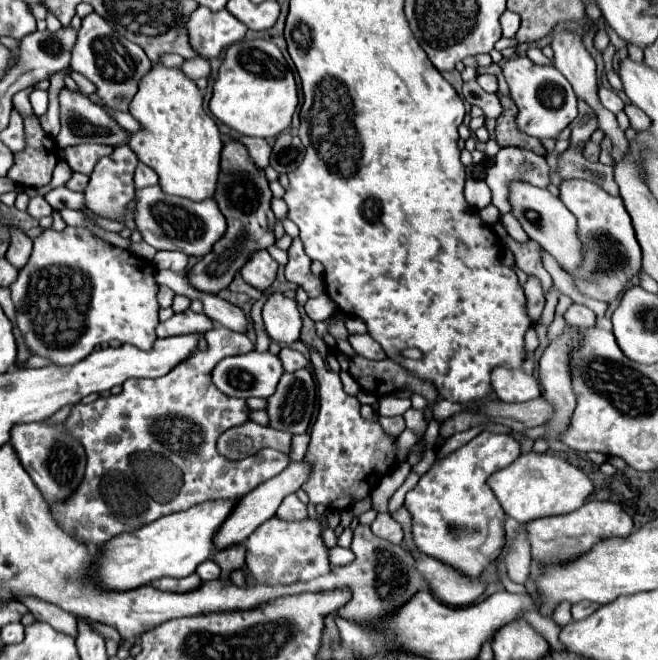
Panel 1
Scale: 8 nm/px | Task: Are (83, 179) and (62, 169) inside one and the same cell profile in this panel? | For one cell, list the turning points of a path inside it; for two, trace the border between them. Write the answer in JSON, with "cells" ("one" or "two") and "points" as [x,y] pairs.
{"cells":"two","points":[[66,186],[66,183],[73,177],[74,173]]}

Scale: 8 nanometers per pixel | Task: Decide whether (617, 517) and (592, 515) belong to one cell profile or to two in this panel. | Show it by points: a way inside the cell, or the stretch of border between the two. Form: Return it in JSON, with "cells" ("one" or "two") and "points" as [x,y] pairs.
{"cells":"one","points":[[604,518]]}

